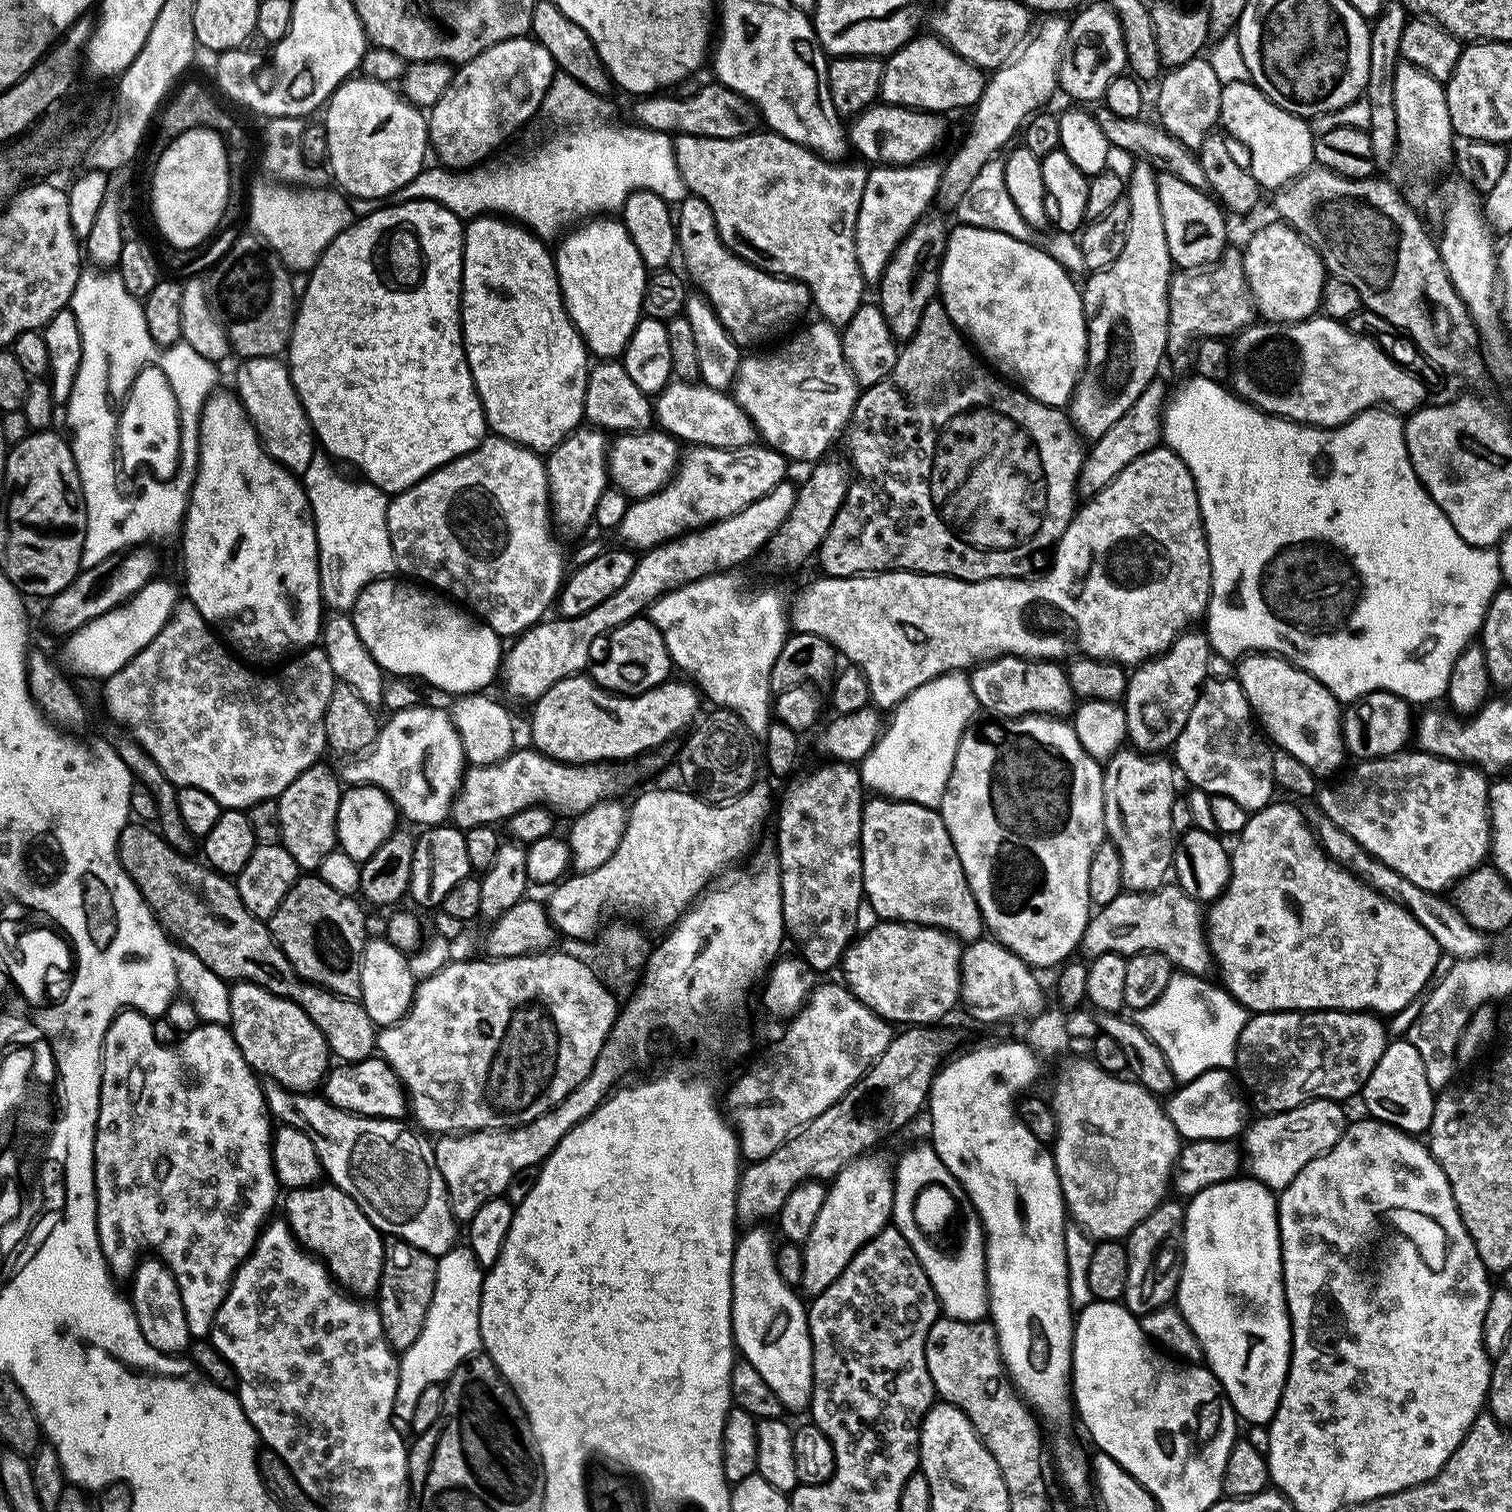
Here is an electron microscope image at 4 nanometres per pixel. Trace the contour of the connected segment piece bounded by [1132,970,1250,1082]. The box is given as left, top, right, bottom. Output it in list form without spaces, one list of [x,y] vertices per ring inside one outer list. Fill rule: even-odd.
[[[1175,971],[1157,1002],[1137,1009],[1132,1019],[1162,1050],[1177,1081],[1187,1082],[1208,1069],[1231,1069],[1236,1044],[1250,1014],[1227,991],[1205,977]]]

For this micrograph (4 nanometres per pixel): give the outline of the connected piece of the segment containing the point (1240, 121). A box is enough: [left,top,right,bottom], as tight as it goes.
[1219,80,1314,190]

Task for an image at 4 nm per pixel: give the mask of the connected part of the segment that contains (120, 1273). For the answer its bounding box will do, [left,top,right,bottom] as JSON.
[94,1010,278,1338]

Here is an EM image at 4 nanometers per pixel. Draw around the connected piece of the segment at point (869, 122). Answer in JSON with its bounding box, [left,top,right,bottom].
[846,102,944,165]

